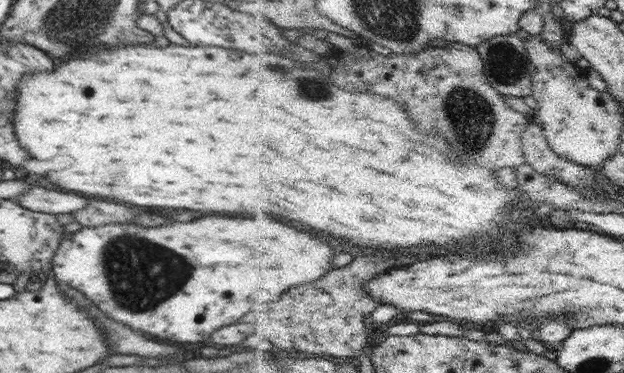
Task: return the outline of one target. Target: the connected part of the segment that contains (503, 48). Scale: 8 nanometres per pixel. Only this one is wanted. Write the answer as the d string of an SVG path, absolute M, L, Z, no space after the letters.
M516 33L504 34L482 43L478 50L483 56L486 74L490 76L491 82L502 94L520 98L533 94L533 82L534 75L537 73L537 66L531 59L525 40L518 38Z

